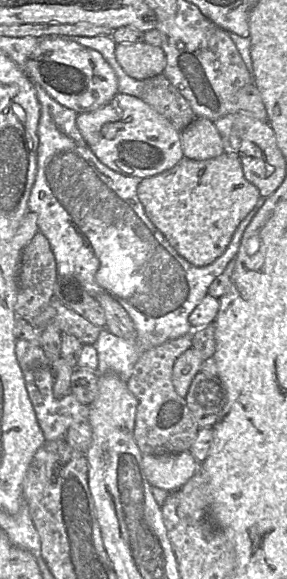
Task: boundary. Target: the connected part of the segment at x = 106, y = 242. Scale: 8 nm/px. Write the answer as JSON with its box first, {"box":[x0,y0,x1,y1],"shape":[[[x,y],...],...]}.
{"box":[28,85,266,383],"shape":[[[35,85],[35,88],[41,116],[38,125],[37,175],[28,208],[38,216],[39,232],[46,236],[51,245],[58,274],[75,278],[93,297],[102,293],[110,294],[131,317],[137,331],[135,340],[123,339],[102,328],[93,344],[98,353],[98,372],[116,374],[127,383],[134,365],[144,351],[192,333],[190,314],[208,294],[211,283],[225,270],[227,264],[236,258],[243,233],[266,198],[260,196],[253,210],[238,225],[229,245],[220,257],[207,266],[196,267],[176,252],[148,218],[137,194],[141,179],[122,175],[103,164],[77,127],[78,113],[61,105],[42,86]]]}

